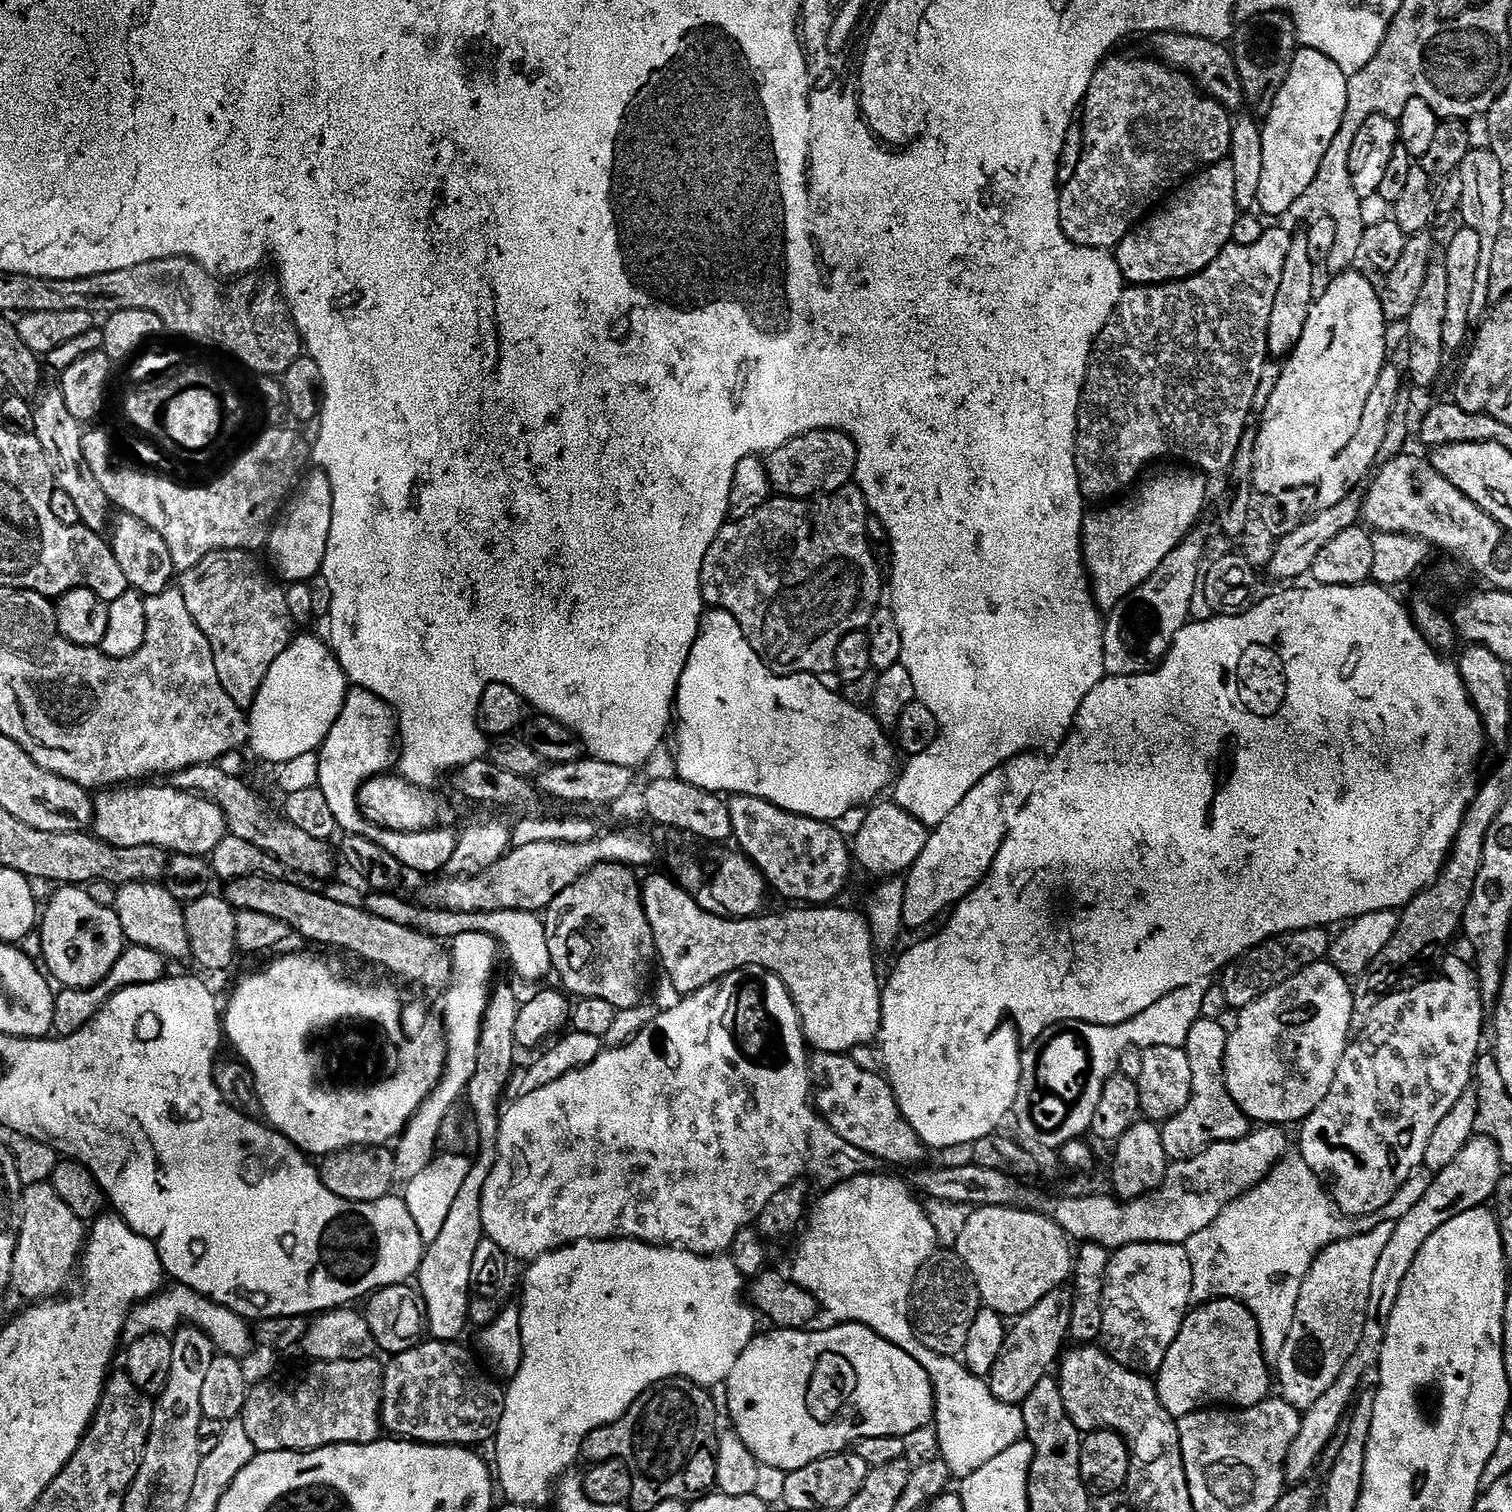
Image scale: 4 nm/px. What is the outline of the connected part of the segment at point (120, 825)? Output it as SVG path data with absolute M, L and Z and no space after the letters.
M120 786L115 790L101 791L95 797L91 827L99 840L119 848L153 844L169 854L208 858L218 842L229 835L228 823L222 810L206 797L171 786L140 787L144 786Z

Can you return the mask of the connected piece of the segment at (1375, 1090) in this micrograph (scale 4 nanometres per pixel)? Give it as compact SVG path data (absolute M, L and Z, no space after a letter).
M1445 955L1439 961L1441 964L1436 976L1422 981L1421 984L1414 985L1413 988L1406 989L1405 992L1400 992L1401 990L1389 991L1387 996L1383 996L1376 1003L1374 1010L1366 1018L1364 1029L1355 1033L1348 1049L1342 1054L1342 1062L1338 1062L1334 1082L1330 1086L1330 1094L1326 1094L1326 1098L1322 1098L1318 1107L1299 1125L1300 1148L1298 1148L1298 1155L1306 1162L1306 1166L1310 1166L1310 1170L1314 1170L1320 1183L1327 1188L1332 1201L1342 1209L1346 1216L1359 1218L1374 1214L1378 1210L1382 1210L1382 1206L1386 1206L1390 1202L1390 1198L1394 1198L1394 1194L1398 1194L1400 1187L1412 1177L1413 1172L1423 1165L1426 1142L1430 1142L1430 1134L1434 1134L1438 1122L1442 1122L1442 1118L1446 1118L1446 1114L1450 1114L1454 1102L1458 1102L1458 1098L1462 1098L1462 1094L1469 1091L1470 1085L1473 1083L1476 1057L1482 1052L1480 1035L1483 1032L1485 1035L1486 1032L1486 1009L1480 993L1480 979L1476 977L1476 969L1469 961L1467 964L1460 956L1447 956Z

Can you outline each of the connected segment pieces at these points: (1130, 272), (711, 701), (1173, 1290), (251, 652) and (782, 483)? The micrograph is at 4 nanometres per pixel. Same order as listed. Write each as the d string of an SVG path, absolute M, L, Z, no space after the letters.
M1231 159L1219 160L1196 173L1180 185L1143 222L1136 225L1122 242L1116 245L1114 255L1125 281L1132 286L1145 284L1169 284L1171 280L1184 280L1204 272L1218 258L1218 254L1230 243L1234 222L1238 215L1234 198L1234 166Z
M712 608L705 611L700 618L700 629L696 635L696 640L692 643L690 658L686 662L686 670L682 670L680 685L676 687L674 701L674 732L676 728L675 775L686 783L698 786L707 792L762 798L782 810L793 812L806 818L814 818L815 820L840 822L840 819L851 808L861 807L860 809L863 809L865 806L871 805L880 796L878 795L879 792L888 783L888 787L893 783L894 772L892 776L892 767L896 764L897 756L894 751L893 741L890 739L889 733L880 727L871 711L854 706L849 700L844 699L839 691L831 692L823 684L824 682L821 677L813 676L806 672L777 674L765 664L764 659L754 650L754 646L750 646L746 634L742 634L742 626L738 626L738 622L732 615L721 608Z
M1131 1244L1115 1249L1104 1279L1104 1351L1131 1372L1159 1372L1192 1303L1192 1267L1185 1245Z
M238 548L211 552L178 580L190 618L206 634L210 650L214 650L214 667L218 669L222 690L245 710L251 709L270 666L274 666L274 658L294 638L285 589L271 575L268 577L252 556L255 555L251 551Z
M821 430L795 436L790 442L767 453L764 465L773 493L797 498L811 498L842 490L853 483L856 474L856 444L845 432Z

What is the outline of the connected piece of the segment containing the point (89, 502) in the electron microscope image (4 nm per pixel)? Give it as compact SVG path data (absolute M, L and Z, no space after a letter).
M59 398L48 400L44 405L37 407L34 416L34 435L42 446L46 454L48 464L52 468L52 479L56 488L66 490L66 495L75 502L80 523L92 532L103 533L110 524L110 505L106 498L106 490L98 486L98 478L94 478L94 473L90 471L90 466L86 466L84 455L82 454L82 438L85 429L81 421L66 410L66 402Z

